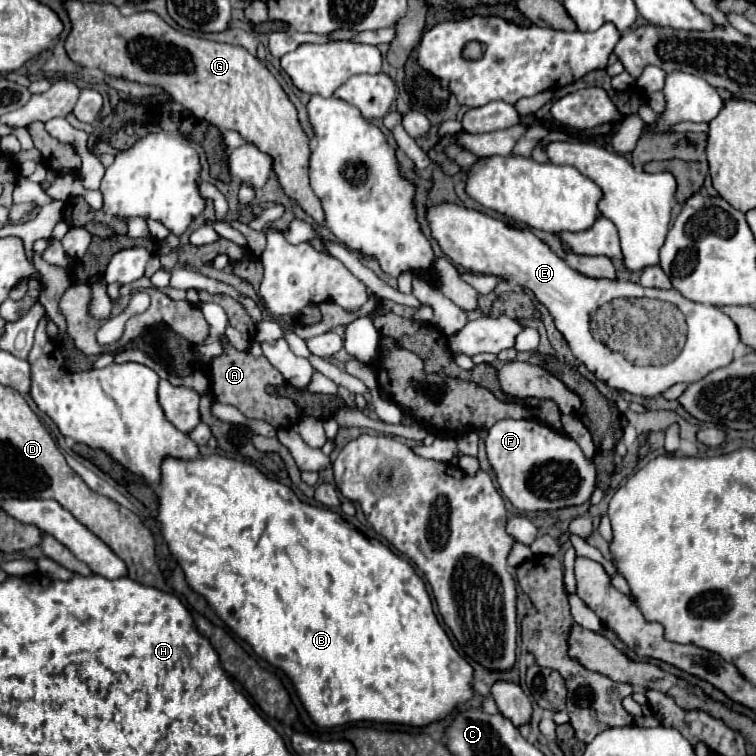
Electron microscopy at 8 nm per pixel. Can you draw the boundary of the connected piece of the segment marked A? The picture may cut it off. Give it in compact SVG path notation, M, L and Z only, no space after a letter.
M226 337L222 341L222 353L212 359L212 377L214 377L214 397L218 403L228 403L240 409L244 415L254 415L256 419L262 419L270 423L274 429L294 425L298 421L296 405L286 397L272 397L266 395L268 385L284 383L282 373L272 367L272 363L266 357L254 357L250 351L238 351L230 345Z

